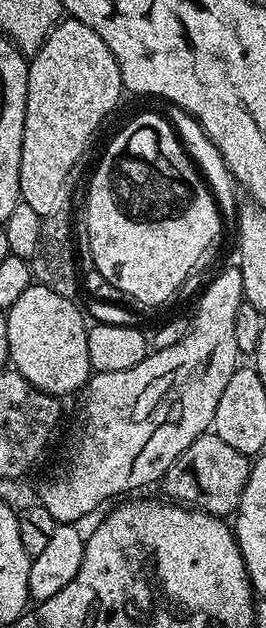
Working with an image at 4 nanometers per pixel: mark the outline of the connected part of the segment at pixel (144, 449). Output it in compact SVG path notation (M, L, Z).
M232 265L225 269L221 275L216 275L212 279L212 284L205 289L200 295L200 304L196 307L196 316L191 316L190 326L186 337L182 337L182 341L178 341L178 345L170 345L170 349L162 349L161 351L153 350L142 361L138 361L138 365L134 365L134 369L118 369L118 373L102 373L95 372L84 384L79 392L80 398L80 416L77 417L76 423L76 448L72 451L72 456L68 459L64 471L57 473L53 479L48 479L40 487L39 506L50 509L50 517L54 517L57 523L79 524L83 515L88 515L91 511L96 511L103 505L107 499L112 499L115 495L127 496L129 493L136 493L139 487L148 487L151 483L159 484L167 475L168 470L174 465L174 461L178 461L178 457L199 437L205 434L211 428L214 421L214 409L218 409L218 400L222 398L222 392L226 390L226 384L229 383L230 377L236 371L238 366L238 352L236 342L234 341L234 317L238 313L240 304L244 302L244 290L242 289L242 273L239 266Z

